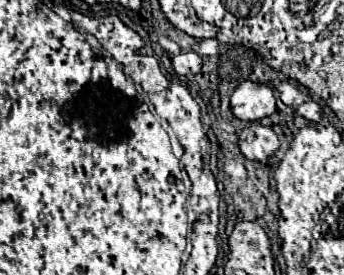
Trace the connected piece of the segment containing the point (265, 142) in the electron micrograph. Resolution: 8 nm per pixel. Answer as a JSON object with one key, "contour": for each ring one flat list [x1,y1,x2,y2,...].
{"contour":[[253,122,239,132,239,148,247,160,263,162,279,148,279,138,269,126]]}

